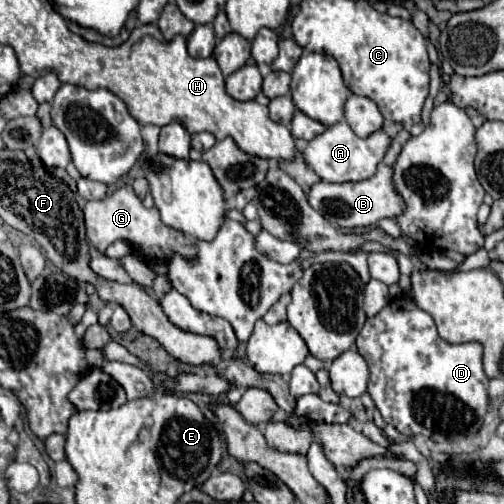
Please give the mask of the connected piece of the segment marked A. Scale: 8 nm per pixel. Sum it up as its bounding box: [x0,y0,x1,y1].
[303,121,391,183]

